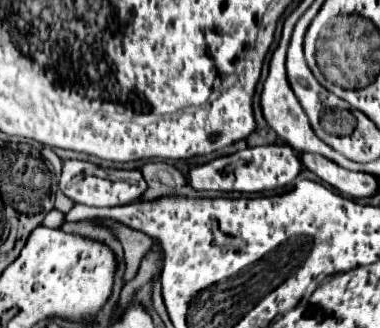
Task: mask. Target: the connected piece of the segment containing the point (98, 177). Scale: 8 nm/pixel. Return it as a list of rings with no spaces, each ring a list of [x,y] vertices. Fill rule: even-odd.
[[[69,159],[69,161],[63,161],[63,173],[61,173],[59,187],[75,203],[85,203],[85,205],[95,205],[95,207],[115,207],[115,205],[127,205],[127,203],[137,201],[148,185],[139,169],[131,169],[131,171],[103,169],[89,161]]]

